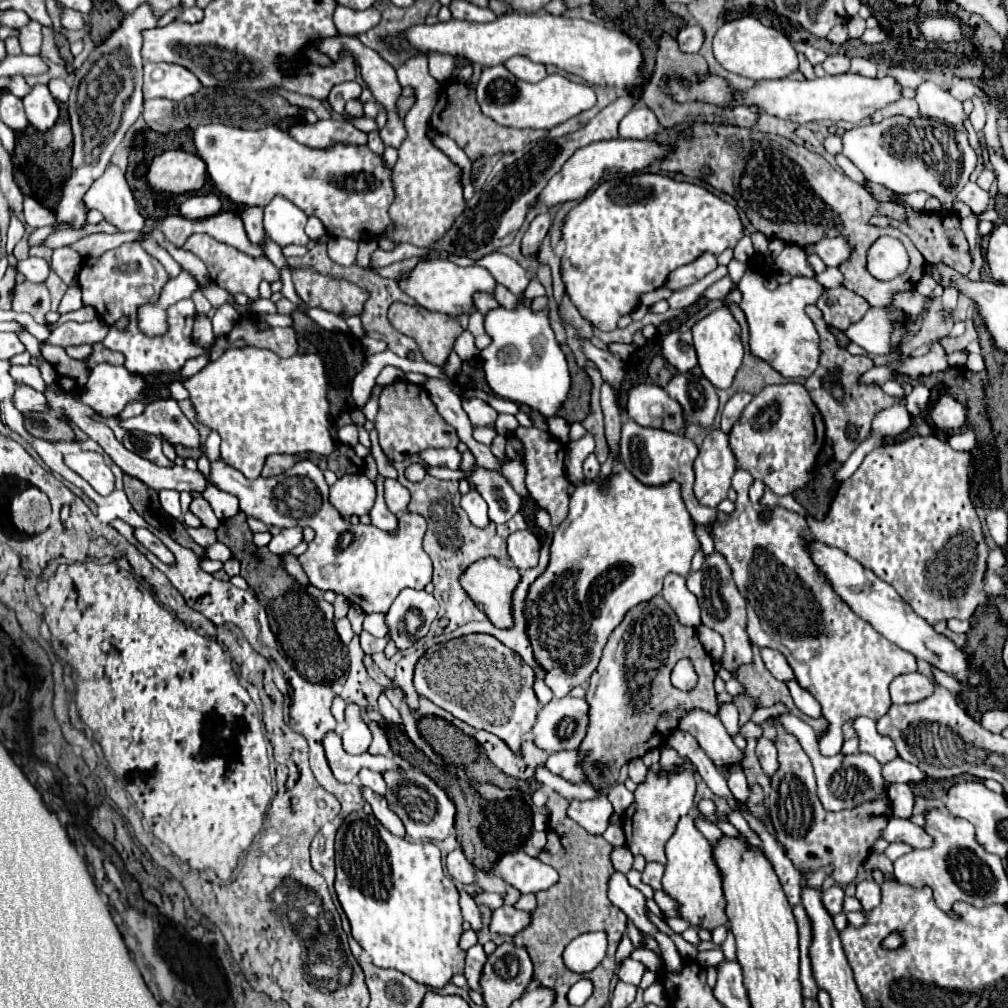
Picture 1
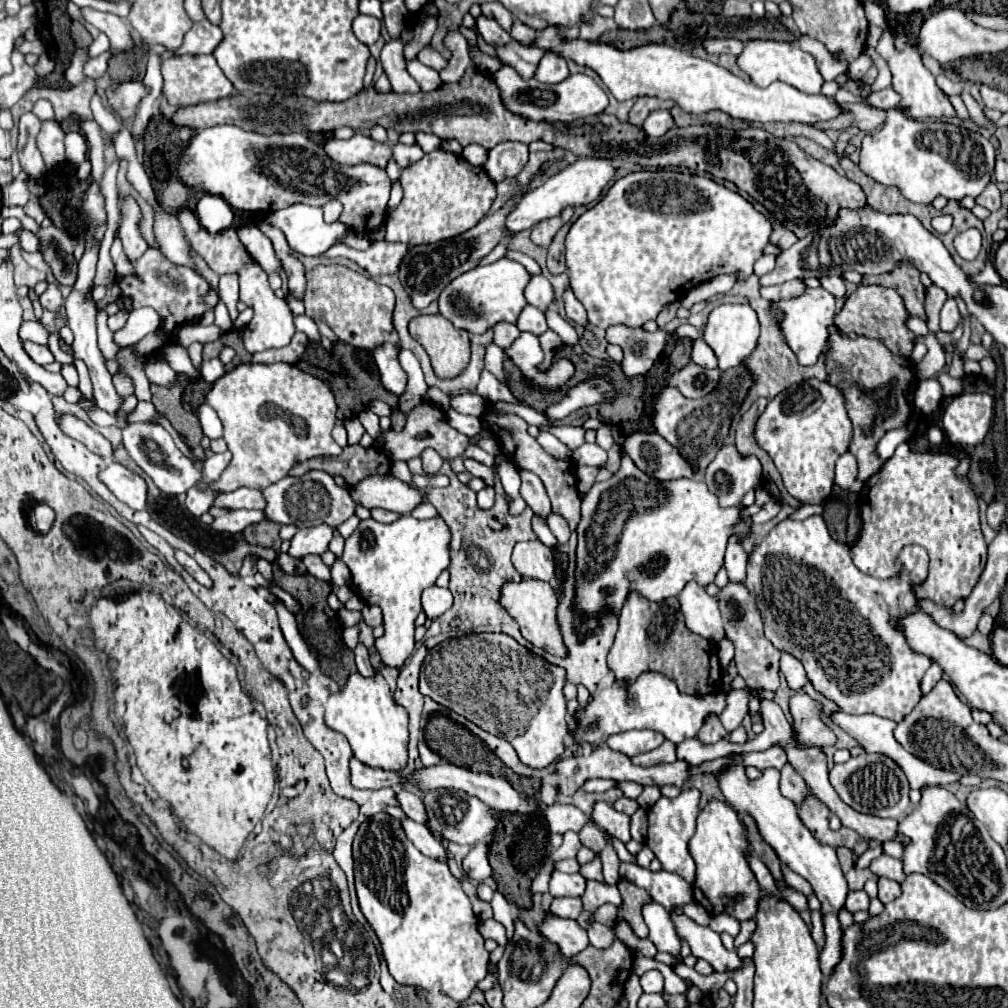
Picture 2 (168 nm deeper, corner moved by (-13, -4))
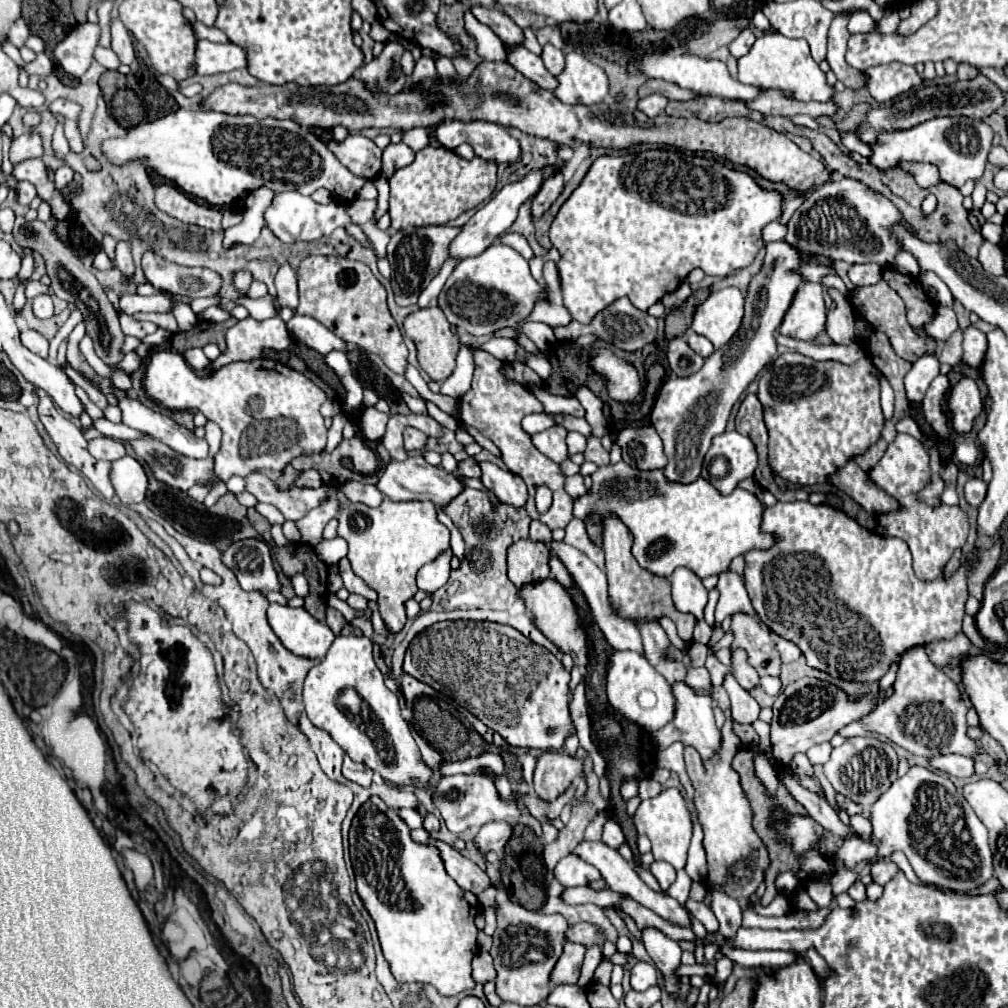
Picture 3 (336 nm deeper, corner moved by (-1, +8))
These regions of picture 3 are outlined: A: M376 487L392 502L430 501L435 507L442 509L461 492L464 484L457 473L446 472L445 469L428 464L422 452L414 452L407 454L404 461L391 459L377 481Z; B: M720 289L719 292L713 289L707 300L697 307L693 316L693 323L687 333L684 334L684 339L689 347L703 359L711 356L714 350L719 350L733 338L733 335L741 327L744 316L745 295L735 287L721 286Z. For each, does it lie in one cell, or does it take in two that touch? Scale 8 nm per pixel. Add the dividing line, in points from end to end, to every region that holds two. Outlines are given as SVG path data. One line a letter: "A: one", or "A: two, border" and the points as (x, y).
A: one
B: two, border (689, 329), (700, 333), (716, 349)

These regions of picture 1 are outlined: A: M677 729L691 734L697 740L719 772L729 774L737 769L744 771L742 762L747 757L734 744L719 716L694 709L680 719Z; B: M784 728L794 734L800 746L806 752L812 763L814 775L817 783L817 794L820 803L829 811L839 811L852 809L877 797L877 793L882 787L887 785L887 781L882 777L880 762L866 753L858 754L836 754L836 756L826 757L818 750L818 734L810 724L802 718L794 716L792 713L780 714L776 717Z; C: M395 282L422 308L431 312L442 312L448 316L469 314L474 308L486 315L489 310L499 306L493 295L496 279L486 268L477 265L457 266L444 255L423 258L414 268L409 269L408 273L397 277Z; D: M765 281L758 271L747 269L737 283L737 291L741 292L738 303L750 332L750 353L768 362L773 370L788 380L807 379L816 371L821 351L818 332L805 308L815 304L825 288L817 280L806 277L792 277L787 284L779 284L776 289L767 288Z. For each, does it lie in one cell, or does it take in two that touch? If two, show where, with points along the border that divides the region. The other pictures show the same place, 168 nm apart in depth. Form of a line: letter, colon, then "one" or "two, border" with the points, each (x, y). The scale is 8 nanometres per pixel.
A: one
B: one
C: two, border (492, 294), (487, 291), (477, 290), (471, 296), (474, 307)
D: one

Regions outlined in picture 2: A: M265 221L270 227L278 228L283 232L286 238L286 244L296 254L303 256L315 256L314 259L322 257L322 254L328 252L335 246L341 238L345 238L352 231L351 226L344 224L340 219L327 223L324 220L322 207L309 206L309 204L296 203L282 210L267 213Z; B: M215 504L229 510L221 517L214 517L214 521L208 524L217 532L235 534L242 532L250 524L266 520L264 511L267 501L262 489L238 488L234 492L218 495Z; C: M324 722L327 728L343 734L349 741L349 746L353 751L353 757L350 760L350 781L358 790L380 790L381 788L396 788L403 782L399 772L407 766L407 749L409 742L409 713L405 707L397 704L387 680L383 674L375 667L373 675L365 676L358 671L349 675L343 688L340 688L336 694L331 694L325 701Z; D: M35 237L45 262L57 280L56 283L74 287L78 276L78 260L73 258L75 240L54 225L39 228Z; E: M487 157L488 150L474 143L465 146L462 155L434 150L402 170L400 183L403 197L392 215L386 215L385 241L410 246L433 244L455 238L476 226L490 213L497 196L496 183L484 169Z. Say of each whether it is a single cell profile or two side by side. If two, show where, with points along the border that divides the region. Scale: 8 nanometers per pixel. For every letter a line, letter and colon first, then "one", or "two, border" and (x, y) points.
A: one
B: two, border (229, 510), (254, 508), (263, 511)
C: two, border (353, 757), (372, 767), (380, 767), (398, 773)
D: one
E: two, border (461, 156), (473, 165), (483, 167)

